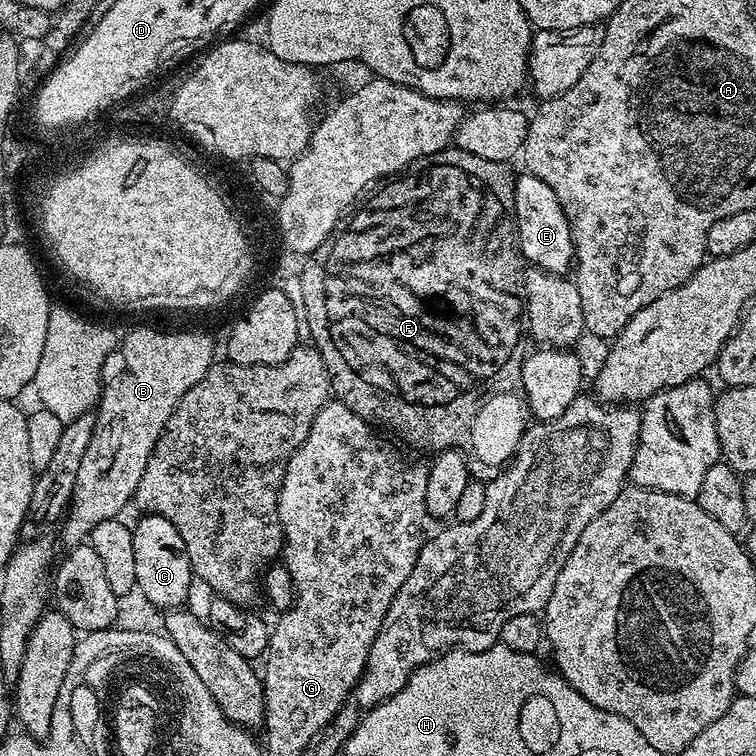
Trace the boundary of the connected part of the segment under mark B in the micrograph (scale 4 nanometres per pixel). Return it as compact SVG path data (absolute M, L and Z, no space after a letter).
M136 328L133 332L128 332L119 341L118 350L113 350L106 358L104 369L100 375L102 381L100 385L100 398L94 409L96 421L94 422L94 434L90 434L90 446L86 446L86 455L82 458L80 469L76 475L76 489L72 495L72 502L66 509L66 515L63 517L60 528L60 540L64 543L65 549L76 548L79 544L85 543L91 537L94 526L98 526L98 522L106 522L107 520L115 520L121 515L127 504L133 503L136 491L138 490L138 482L142 482L142 474L146 474L146 462L150 462L150 454L154 450L154 446L158 442L158 438L163 434L164 427L168 424L169 418L174 414L174 410L178 406L178 402L186 394L186 390L190 390L190 386L198 386L198 382L202 382L202 378L208 373L214 363L214 355L216 348L212 345L212 340L204 332L159 332L156 328Z

